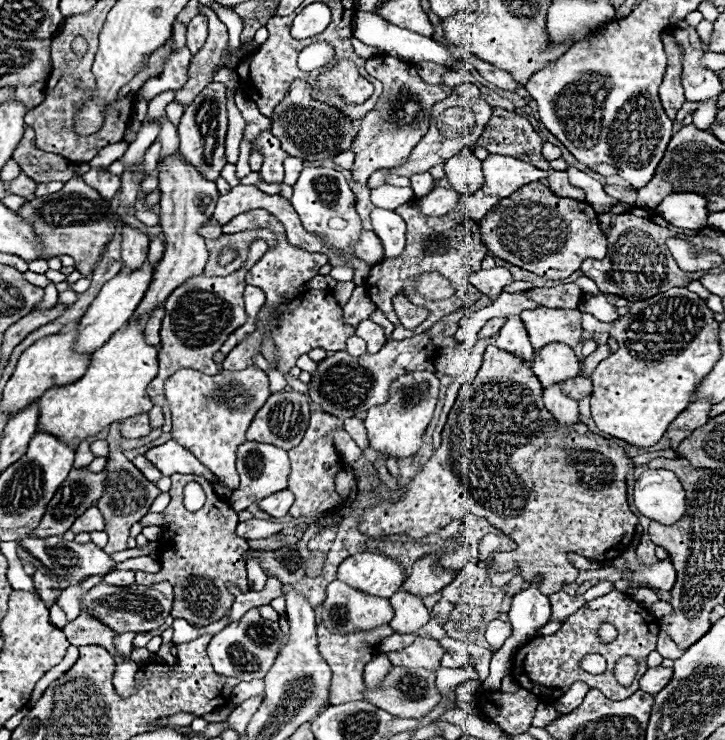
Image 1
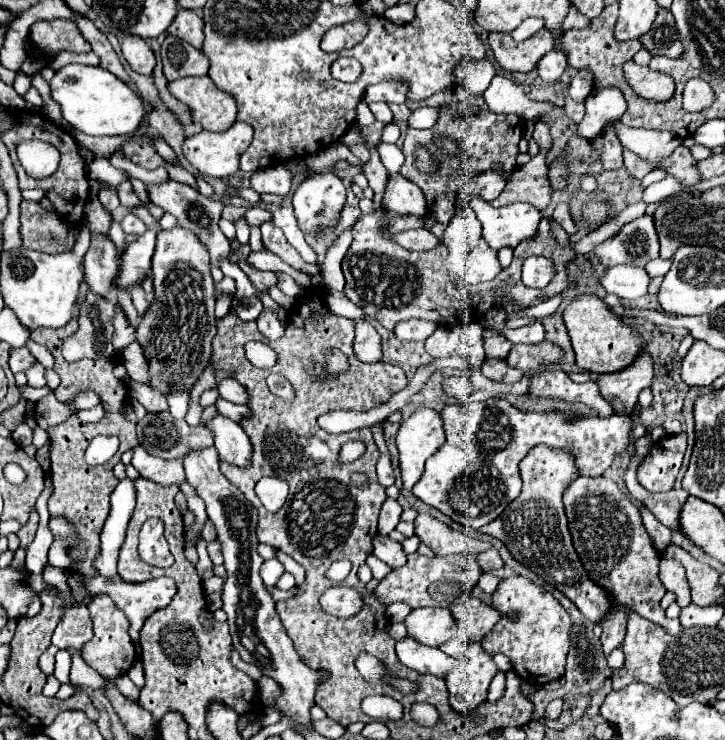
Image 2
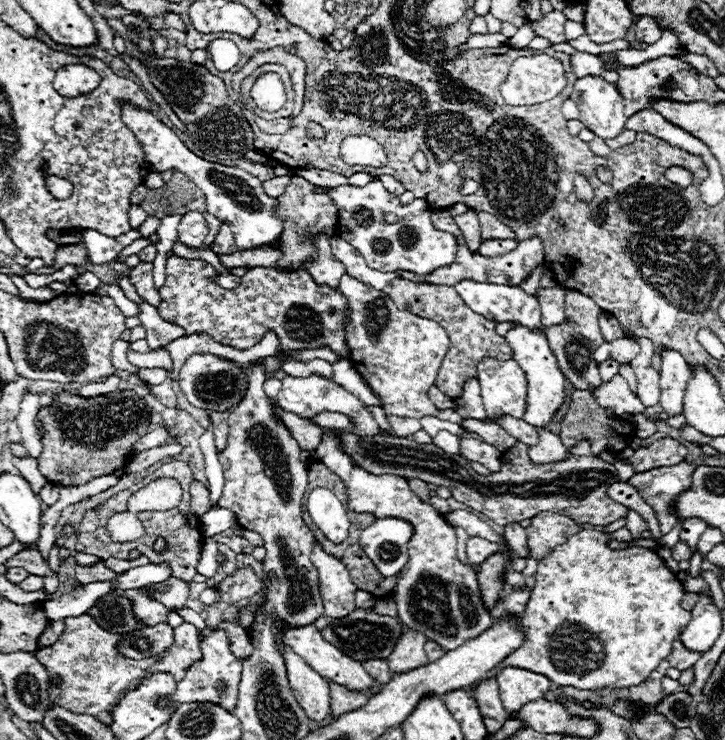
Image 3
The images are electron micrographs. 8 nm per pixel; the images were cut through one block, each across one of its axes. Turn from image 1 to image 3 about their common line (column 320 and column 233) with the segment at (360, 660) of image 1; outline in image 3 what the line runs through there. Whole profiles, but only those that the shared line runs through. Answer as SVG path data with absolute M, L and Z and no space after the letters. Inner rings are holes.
M220 622L218 628L226 630L228 638L230 638L230 648L232 648L232 654L238 658L238 660L244 660L248 656L252 656L252 644L248 642L248 636L244 634L242 628L234 626L232 622Z

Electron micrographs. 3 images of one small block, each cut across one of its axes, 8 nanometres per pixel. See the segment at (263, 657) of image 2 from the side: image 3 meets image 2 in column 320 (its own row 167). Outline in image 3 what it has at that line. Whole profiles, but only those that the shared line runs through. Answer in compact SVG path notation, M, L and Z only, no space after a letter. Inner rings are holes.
M672 166L672 168L666 172L666 178L668 178L670 182L678 184L680 188L692 184L692 172L690 172L690 170L684 170L684 168L680 168L680 166Z

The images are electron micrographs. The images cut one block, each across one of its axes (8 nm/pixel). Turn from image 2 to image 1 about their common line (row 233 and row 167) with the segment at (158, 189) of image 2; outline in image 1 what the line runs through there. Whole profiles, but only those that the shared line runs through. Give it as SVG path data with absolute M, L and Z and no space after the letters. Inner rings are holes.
M210 82L196 98L194 102L186 108L180 124L178 124L178 156L196 166L196 170L206 178L206 180L216 180L220 176L220 170L226 164L224 158L224 136L228 128L228 118L226 118L226 86L222 82Z

